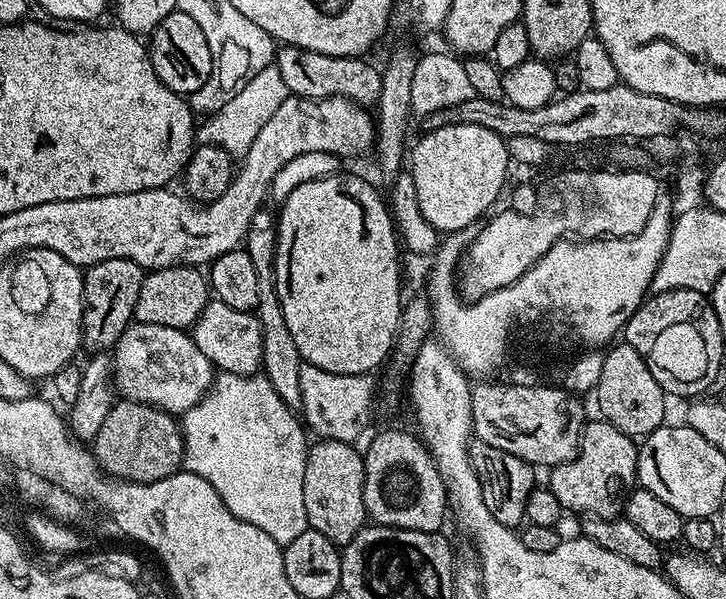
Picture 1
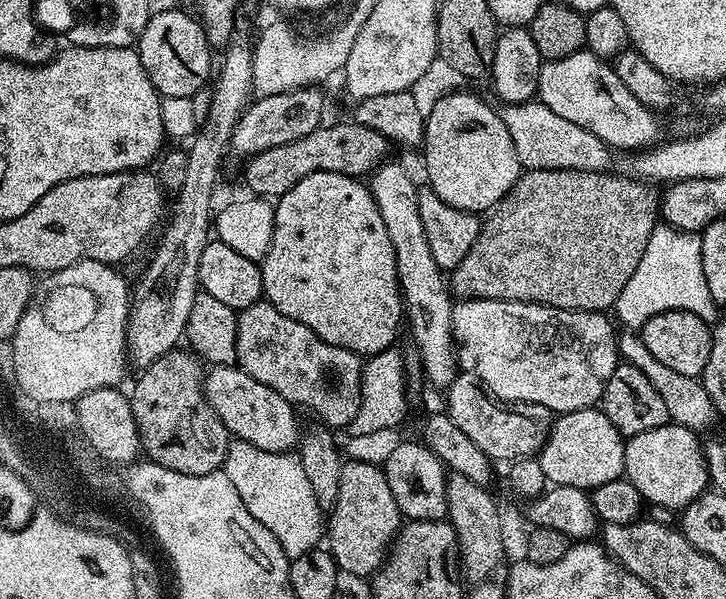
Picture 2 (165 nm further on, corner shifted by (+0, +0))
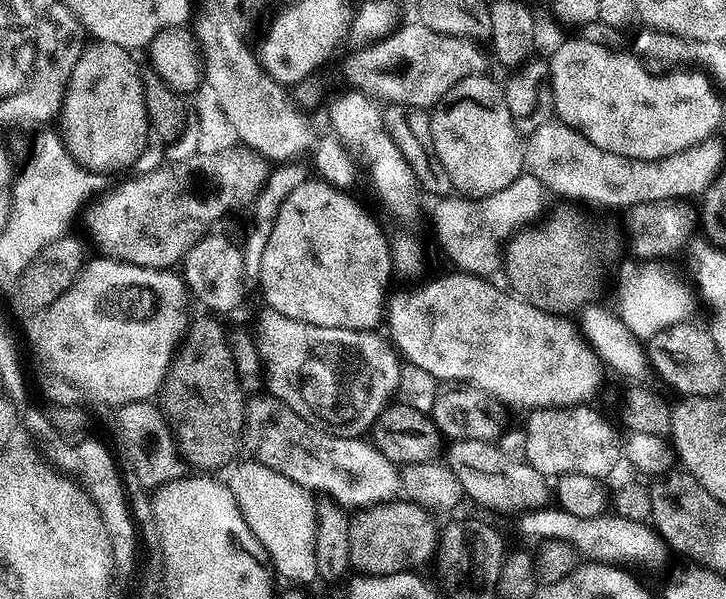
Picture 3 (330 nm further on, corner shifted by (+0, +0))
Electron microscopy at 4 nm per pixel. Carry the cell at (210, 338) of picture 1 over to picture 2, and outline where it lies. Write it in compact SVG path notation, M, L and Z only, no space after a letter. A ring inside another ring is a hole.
M261 299L257 304L251 304L249 308L239 309L237 315L237 346L236 346L236 364L246 374L250 374L250 378L258 378L258 382L262 382L262 386L270 386L270 390L274 390L278 394L282 394L282 398L289 400L297 409L312 408L312 412L317 416L321 425L327 426L332 430L338 428L347 429L352 419L358 414L360 406L360 384L362 360L355 352L346 350L342 346L334 346L330 342L326 342L322 338L318 338L318 334L314 334L314 330L310 330L310 326L302 326L302 322L294 322L294 318L286 318L286 314L282 314L275 306L269 304L267 300Z

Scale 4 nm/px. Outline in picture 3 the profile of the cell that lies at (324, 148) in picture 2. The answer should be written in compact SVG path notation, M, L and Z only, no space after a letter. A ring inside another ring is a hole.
M245 146L187 166L161 166L110 197L88 224L97 242L115 259L143 268L172 270L227 212L252 206L269 173L269 162Z

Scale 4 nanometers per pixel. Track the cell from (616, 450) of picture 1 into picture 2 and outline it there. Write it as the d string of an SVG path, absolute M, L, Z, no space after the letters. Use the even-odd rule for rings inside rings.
M599 407L559 413L552 421L544 448L538 453L542 473L552 486L561 484L591 490L602 486L602 482L614 482L625 475L625 441L614 422L610 422Z

